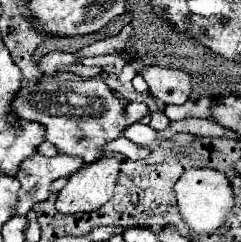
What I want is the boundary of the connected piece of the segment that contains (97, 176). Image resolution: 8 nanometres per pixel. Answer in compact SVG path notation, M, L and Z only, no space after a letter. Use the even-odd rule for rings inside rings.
M101 157L93 163L85 163L79 173L67 179L67 185L57 195L55 207L61 213L87 213L99 209L113 197L119 165L115 157Z

